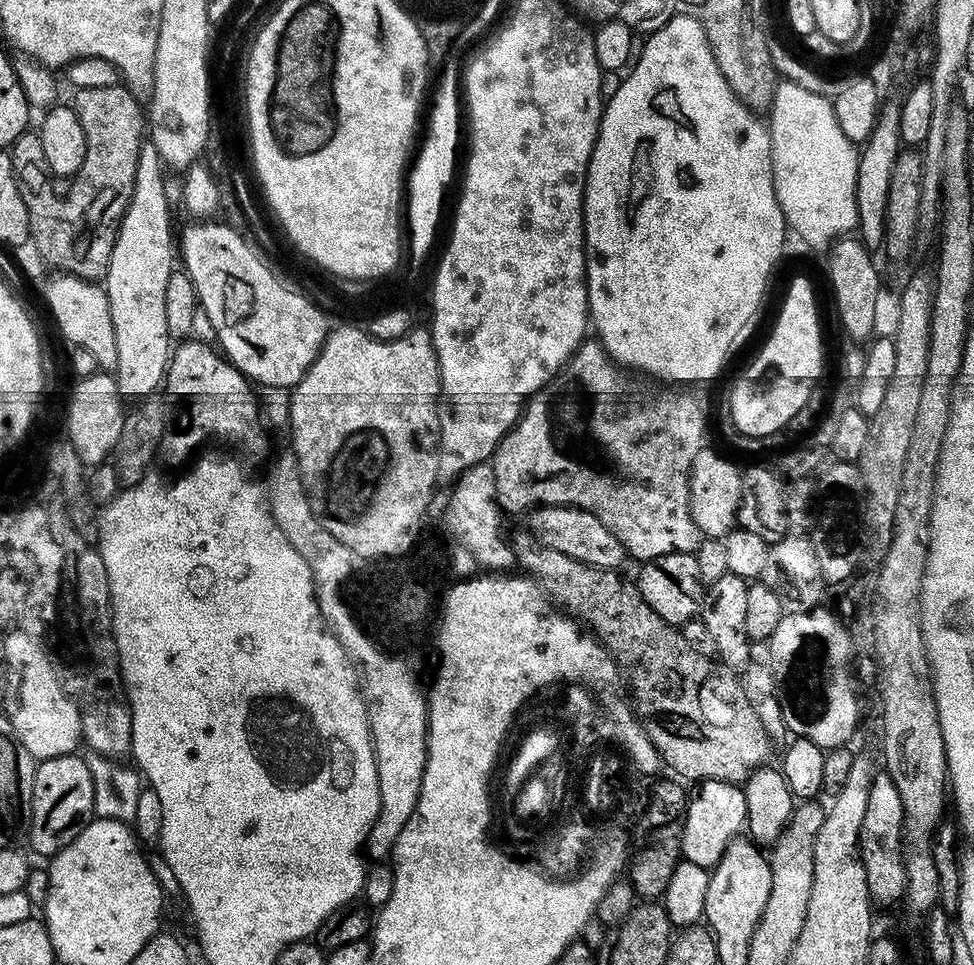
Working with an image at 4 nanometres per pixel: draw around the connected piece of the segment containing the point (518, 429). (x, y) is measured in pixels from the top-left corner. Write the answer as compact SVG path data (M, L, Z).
M573 358L552 377L552 381L541 392L528 402L520 419L516 421L511 432L501 441L498 449L498 494L501 505L509 513L524 512L537 506L571 506L587 508L588 511L599 514L607 528L619 536L625 549L636 560L659 561L660 557L675 552L695 553L706 539L705 529L696 518L692 506L692 467L700 449L705 447L704 440L704 412L700 404L692 396L687 396L684 390L669 390L664 386L653 386L651 383L639 384L638 381L624 380L625 373L609 366L607 363L595 364L592 360L580 361Z

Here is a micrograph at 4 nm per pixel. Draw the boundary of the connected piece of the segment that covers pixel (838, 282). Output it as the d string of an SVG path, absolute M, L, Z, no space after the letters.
M841 238L835 241L827 249L826 255L828 280L832 283L832 296L836 299L840 324L850 339L867 341L873 335L872 327L876 324L876 295L880 292L880 272L872 261L875 259L856 238Z

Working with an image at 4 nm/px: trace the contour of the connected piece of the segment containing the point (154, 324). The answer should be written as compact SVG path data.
M144 142L140 145L140 157L138 158L138 170L134 180L134 190L132 191L132 201L128 203L128 208L124 212L124 217L120 223L120 229L114 242L114 250L110 254L108 263L108 273L104 275L102 287L108 296L108 305L110 306L110 322L114 322L114 339L118 346L118 362L114 369L114 379L116 388L120 391L121 397L125 401L134 400L133 402L143 402L153 395L155 388L159 389L166 379L168 371L168 361L170 359L170 344L168 348L168 283L172 280L172 259L175 261L178 256L177 249L174 247L174 232L172 236L172 212L168 209L168 188L164 185L164 172L166 165L160 159L158 150L150 142Z

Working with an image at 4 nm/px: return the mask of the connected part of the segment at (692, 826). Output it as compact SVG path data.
M706 780L696 793L689 795L684 809L683 859L694 862L694 866L713 869L719 864L729 842L737 839L745 827L746 798L743 787L727 784L721 780Z

